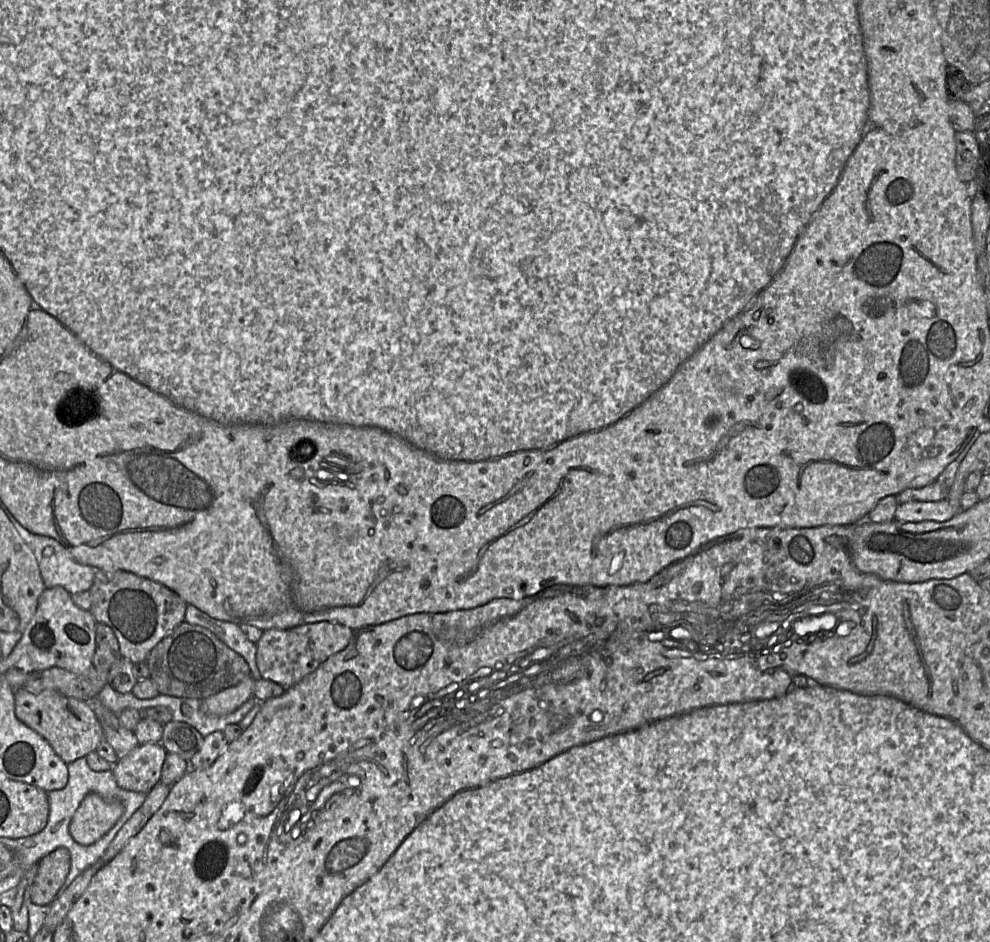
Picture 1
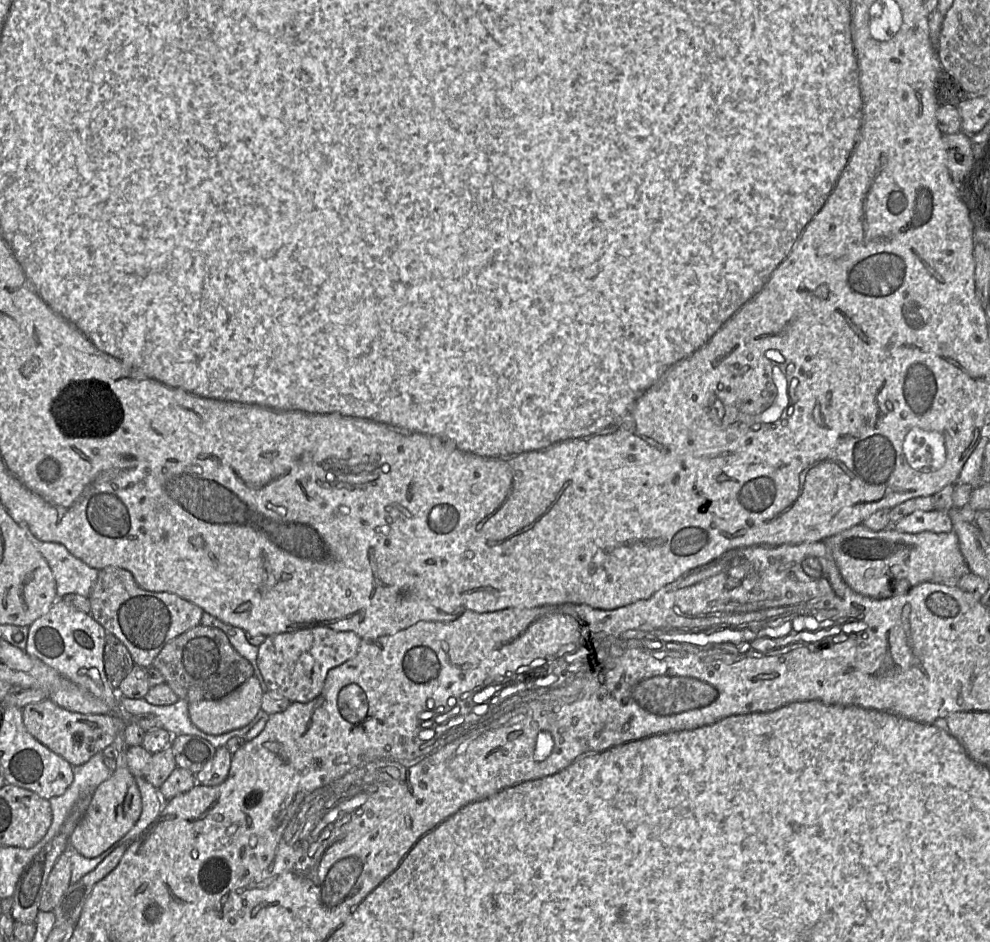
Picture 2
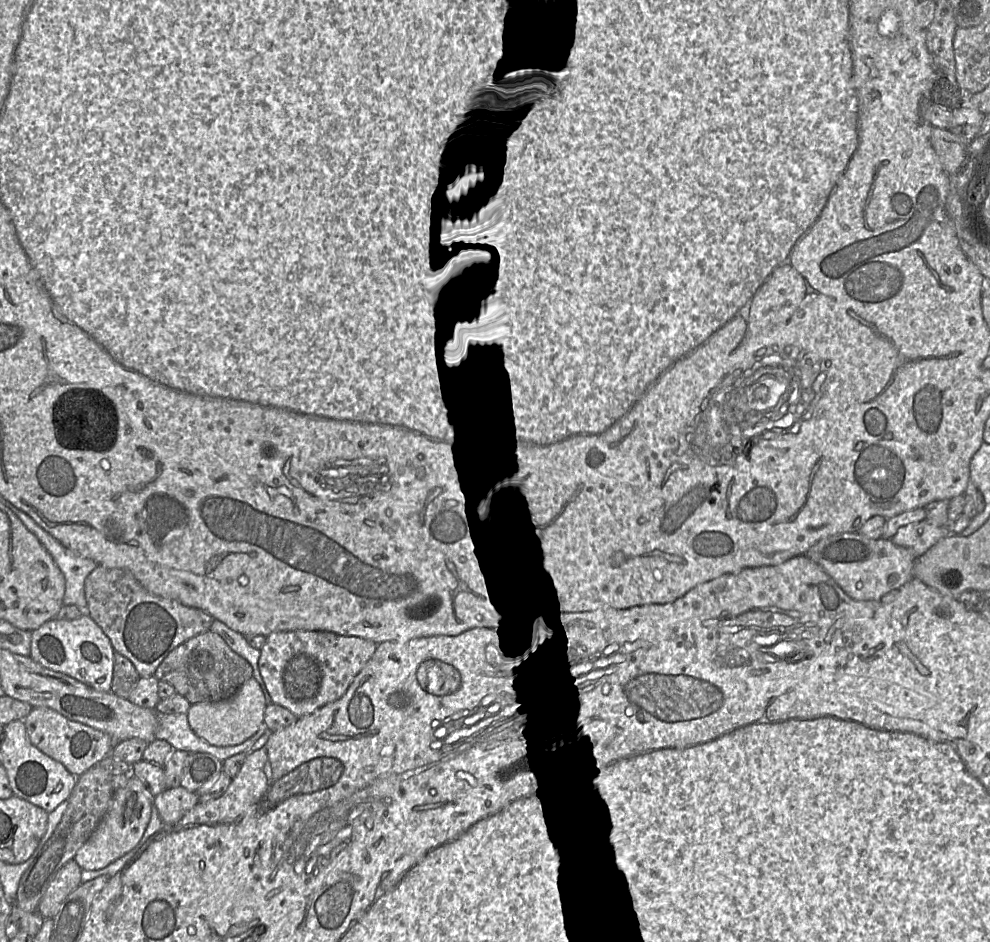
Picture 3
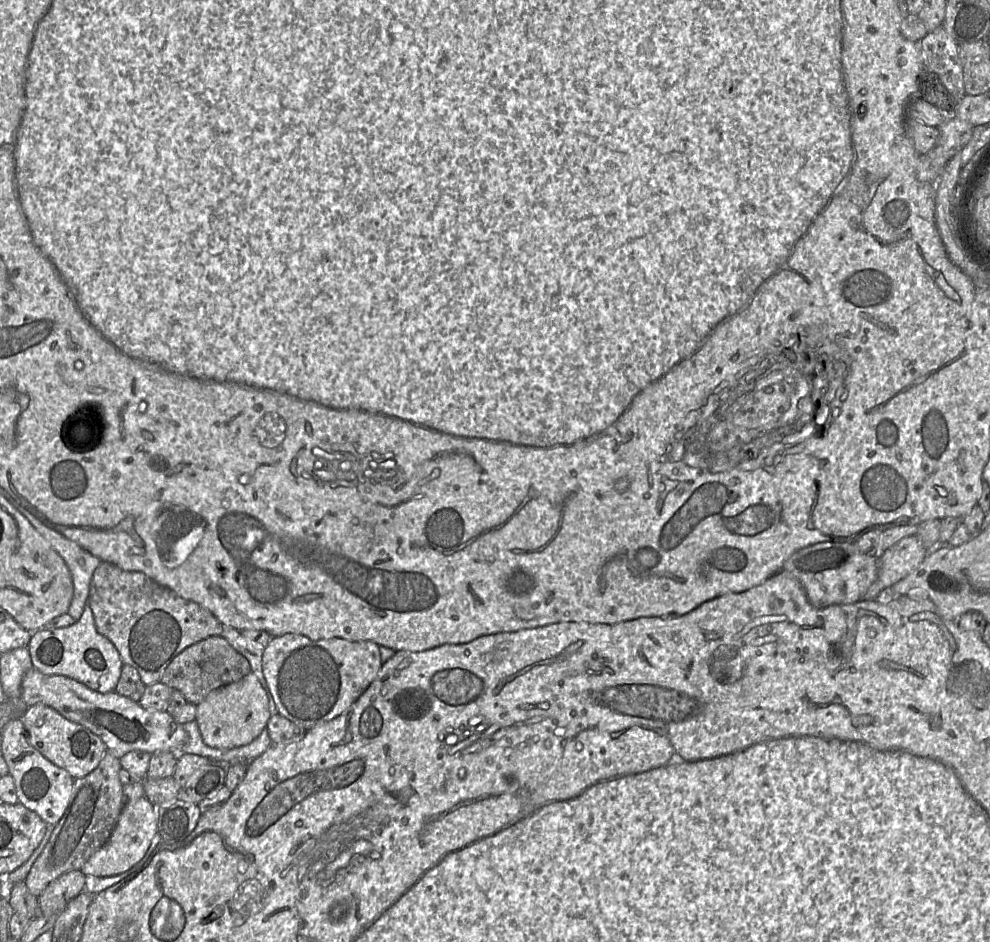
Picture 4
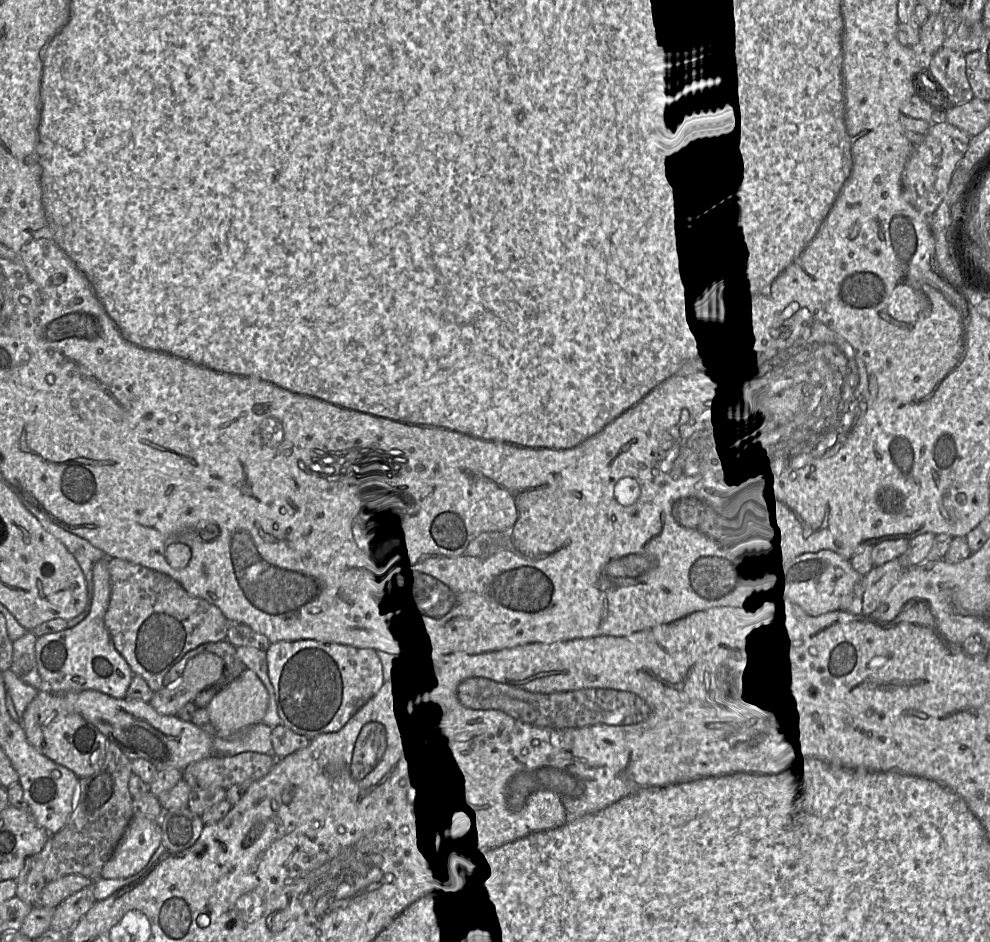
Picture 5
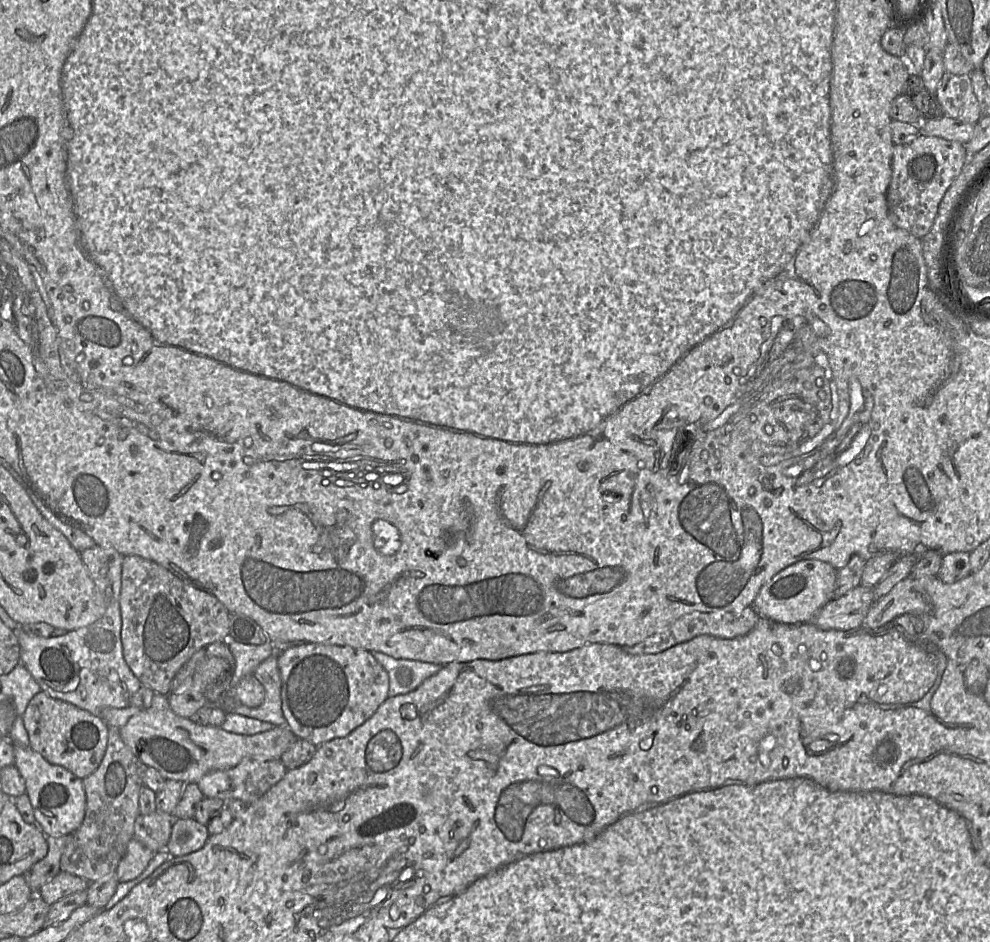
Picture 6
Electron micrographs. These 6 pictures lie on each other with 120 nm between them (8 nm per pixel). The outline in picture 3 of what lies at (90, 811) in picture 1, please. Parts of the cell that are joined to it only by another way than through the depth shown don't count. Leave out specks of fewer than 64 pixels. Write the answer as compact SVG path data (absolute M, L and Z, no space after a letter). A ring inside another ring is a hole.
M134 775L126 786L113 793L109 809L87 842L77 851L75 860L83 870L99 870L135 849L141 842L151 818L154 798Z

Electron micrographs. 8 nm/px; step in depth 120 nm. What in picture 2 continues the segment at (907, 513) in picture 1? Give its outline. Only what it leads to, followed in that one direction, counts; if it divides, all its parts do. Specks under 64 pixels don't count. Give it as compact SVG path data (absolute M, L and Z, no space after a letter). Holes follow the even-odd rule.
M936 509L929 511L915 511L902 518L891 527L898 532L911 534L924 531L945 533L953 530L952 520L948 512Z

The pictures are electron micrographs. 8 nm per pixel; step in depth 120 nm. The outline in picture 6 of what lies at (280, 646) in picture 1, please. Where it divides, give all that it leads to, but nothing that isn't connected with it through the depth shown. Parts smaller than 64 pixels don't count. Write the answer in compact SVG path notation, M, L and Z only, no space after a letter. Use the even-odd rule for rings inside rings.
M318 643L297 644L282 650L277 664L286 726L298 739L316 747L350 734L388 697L388 674L367 650Z

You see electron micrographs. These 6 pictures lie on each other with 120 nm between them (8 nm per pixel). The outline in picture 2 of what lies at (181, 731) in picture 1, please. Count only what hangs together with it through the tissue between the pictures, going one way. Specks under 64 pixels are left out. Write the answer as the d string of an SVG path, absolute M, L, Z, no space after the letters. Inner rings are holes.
M195 735L173 736L169 747L174 754L176 765L194 776L207 764L211 764L216 752L210 742Z

